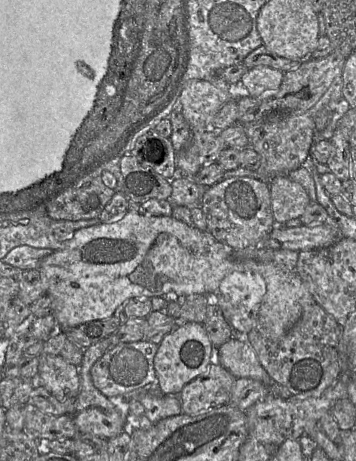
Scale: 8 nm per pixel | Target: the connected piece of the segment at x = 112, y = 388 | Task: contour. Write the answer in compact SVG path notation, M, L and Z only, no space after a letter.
M141 340L118 344L109 348L92 366L91 378L94 386L106 397L116 402L128 398L141 389L156 387L153 359L158 345Z

